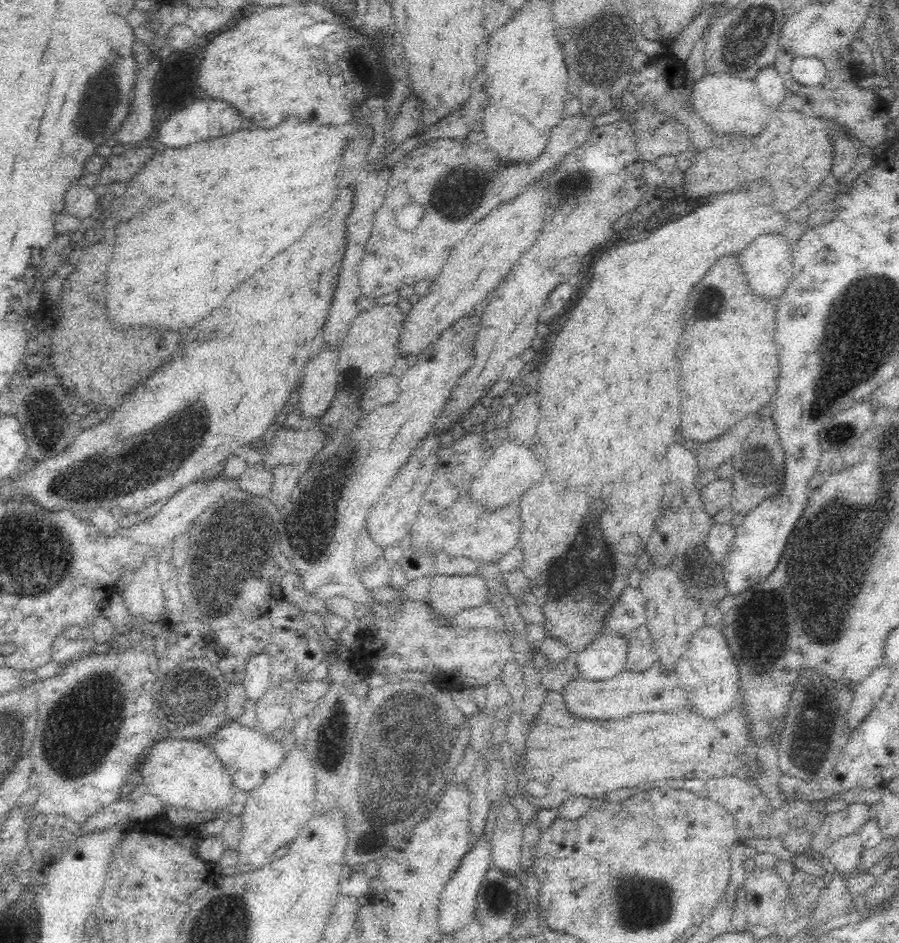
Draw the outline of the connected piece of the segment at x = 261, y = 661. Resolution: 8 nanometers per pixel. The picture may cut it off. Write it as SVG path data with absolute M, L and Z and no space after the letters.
M267 651L252 655L246 663L243 687L246 698L256 702L264 695L266 690L272 687L270 680L270 657Z

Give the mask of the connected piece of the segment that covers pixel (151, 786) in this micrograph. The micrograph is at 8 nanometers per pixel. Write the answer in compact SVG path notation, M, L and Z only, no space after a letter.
M158 740L143 755L140 766L142 771L135 774L136 781L146 788L146 792L156 795L164 805L212 812L226 810L238 796L232 786L230 773L201 740Z

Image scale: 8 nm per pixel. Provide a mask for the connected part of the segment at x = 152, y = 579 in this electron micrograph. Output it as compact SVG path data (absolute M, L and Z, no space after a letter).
M154 556L134 570L132 580L120 591L120 595L129 610L129 617L144 618L157 624L164 622L166 608Z

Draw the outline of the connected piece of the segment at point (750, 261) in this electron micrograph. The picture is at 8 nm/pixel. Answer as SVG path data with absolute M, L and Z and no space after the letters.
M764 234L740 254L750 288L758 296L768 298L766 301L776 302L790 283L793 270L790 264L786 266L786 252L790 252L790 246L786 248L780 242L780 234Z

